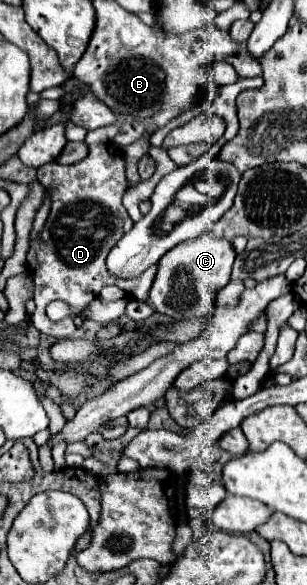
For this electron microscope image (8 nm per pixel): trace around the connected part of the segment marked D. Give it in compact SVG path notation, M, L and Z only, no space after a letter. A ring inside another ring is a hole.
M114 143L90 145L90 153L84 161L76 165L50 163L39 167L37 180L50 193L52 205L46 225L38 235L38 247L30 251L28 273L34 279L34 303L36 303L36 311L30 317L32 325L44 335L56 339L71 338L76 331L73 318L52 323L46 317L44 309L50 301L60 299L68 303L77 313L88 305L88 301L96 299L102 287L106 285L116 285L128 297L146 301L155 278L157 264L146 270L148 277L136 279L118 279L110 275L110 271L106 269L106 255L132 225L126 209L122 207L122 195L128 187L122 149L118 149ZM42 235L46 237L50 235L50 239L54 239L54 245L52 241L46 241Z

